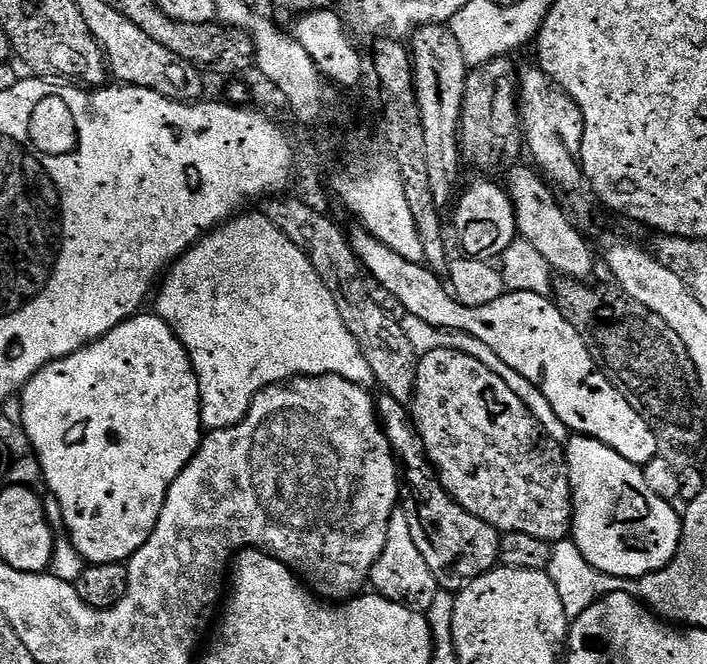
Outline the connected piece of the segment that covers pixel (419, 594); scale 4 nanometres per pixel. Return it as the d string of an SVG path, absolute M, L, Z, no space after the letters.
M403 510L392 513L386 530L386 546L368 571L368 579L371 591L375 595L415 612L426 613L430 610L436 592L441 591L434 574L430 574L430 566L426 566L418 546L414 546L414 537L410 535L410 522L406 522Z

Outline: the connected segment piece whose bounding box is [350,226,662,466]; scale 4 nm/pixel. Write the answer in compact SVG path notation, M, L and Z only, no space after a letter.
M356 226L356 229L350 232L350 243L354 254L360 259L361 269L371 279L386 286L386 290L390 290L390 294L394 294L394 298L402 302L407 315L441 330L464 332L467 336L473 336L478 342L490 346L490 350L494 350L494 354L498 354L498 358L502 358L502 362L506 362L510 370L522 374L526 382L542 390L546 402L550 402L554 414L558 414L560 421L568 427L569 433L594 438L610 446L610 450L622 454L622 458L626 458L632 464L643 466L657 459L659 452L656 451L661 451L662 448L660 441L656 439L650 426L646 426L644 419L636 413L634 406L630 406L630 402L622 398L620 391L608 381L607 376L597 369L592 355L584 345L584 339L574 330L574 326L570 326L570 322L566 322L566 318L562 318L560 309L549 297L534 293L505 291L503 296L494 298L494 302L486 302L486 306L468 308L452 295L445 281L431 268L424 264L410 262L400 254L394 254L390 246L378 242L378 238L374 238L362 226Z

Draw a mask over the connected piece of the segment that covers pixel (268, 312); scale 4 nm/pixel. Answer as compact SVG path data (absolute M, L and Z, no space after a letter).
M237 214L231 220L224 221L220 227L213 228L211 232L201 236L193 248L183 252L180 259L165 271L154 296L154 301L156 300L155 315L162 317L172 328L174 334L182 342L196 371L200 387L200 423L208 430L232 428L235 424L241 424L244 415L250 410L254 398L263 388L269 388L272 384L282 384L296 376L341 376L366 389L371 389L376 384L374 370L370 370L370 362L366 362L358 342L354 342L354 334L350 334L346 330L346 326L342 322L342 314L338 314L335 298L330 294L330 290L326 290L326 286L322 286L322 278L318 278L318 274L306 258L306 254L302 250L298 250L298 246L294 246L294 242L290 242L290 238L286 238L286 234L282 234L282 230L278 230L278 226L274 226L274 222L270 222L267 216L263 214L244 215Z

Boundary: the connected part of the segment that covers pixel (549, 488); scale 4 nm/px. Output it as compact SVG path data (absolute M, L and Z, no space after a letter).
M443 348L442 350L430 350L423 353L416 362L416 381L412 387L412 398L410 401L410 423L419 437L420 444L424 448L424 455L427 457L429 465L434 469L434 475L444 487L444 492L462 510L482 518L490 526L494 526L496 531L503 534L506 532L517 532L518 534L531 534L533 538L542 538L547 544L555 545L562 540L569 539L572 531L572 487L568 484L568 470L566 467L566 456L558 449L557 441L552 440L540 428L538 421L530 414L528 407L521 402L518 394L494 374L478 358L470 358L470 354L462 354L458 350Z

